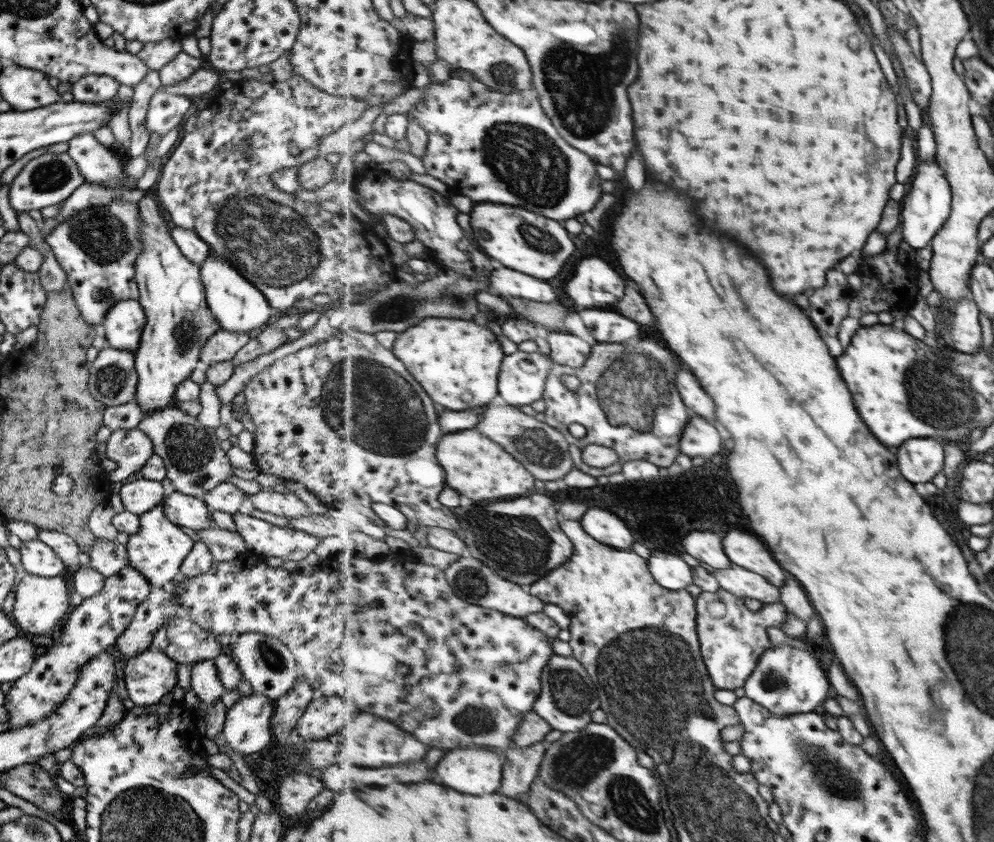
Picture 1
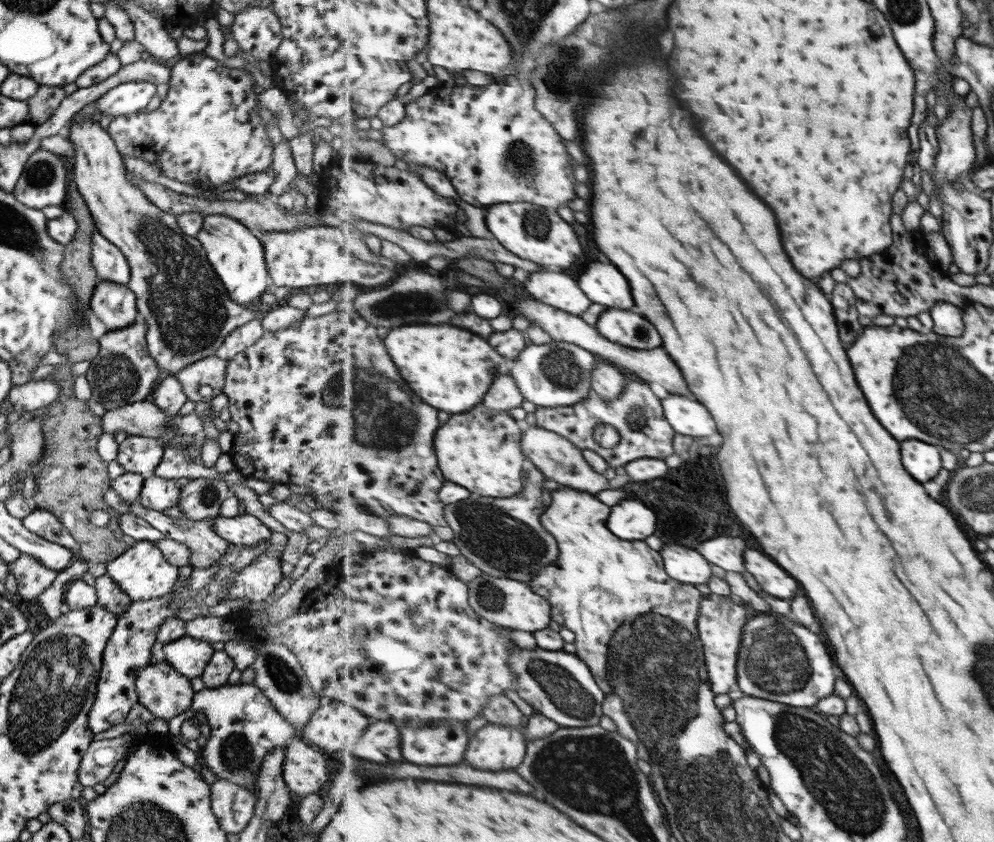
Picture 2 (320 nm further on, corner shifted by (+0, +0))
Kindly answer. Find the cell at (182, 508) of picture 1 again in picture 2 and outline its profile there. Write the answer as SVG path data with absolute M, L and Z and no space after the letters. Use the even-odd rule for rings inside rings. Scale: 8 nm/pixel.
M152 475L143 480L137 501L143 508L162 512L177 506L179 492L180 487L175 480L165 480Z

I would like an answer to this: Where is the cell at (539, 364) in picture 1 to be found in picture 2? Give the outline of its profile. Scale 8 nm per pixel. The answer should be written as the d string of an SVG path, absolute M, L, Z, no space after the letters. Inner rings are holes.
M553 341L549 344L529 345L515 360L511 360L510 374L517 381L528 401L537 406L573 406L585 400L592 391L592 378L599 357L575 343Z

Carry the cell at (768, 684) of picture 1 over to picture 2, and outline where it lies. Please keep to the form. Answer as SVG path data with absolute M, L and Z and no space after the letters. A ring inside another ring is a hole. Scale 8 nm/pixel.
M761 612L746 622L738 658L738 687L747 696L782 702L799 708L815 709L819 701L835 692L835 660L831 650L817 632L811 632L807 626L797 624L797 621L793 620L791 615Z

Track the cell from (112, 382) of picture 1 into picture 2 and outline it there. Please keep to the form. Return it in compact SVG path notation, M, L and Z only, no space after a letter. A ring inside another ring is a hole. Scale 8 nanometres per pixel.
M136 318L131 324L124 326L122 329L106 330L97 340L97 354L89 360L89 366L84 376L90 388L90 398L98 402L105 411L149 398L155 378L159 376L159 367L156 365L155 360L149 356L146 347L147 327L145 321Z

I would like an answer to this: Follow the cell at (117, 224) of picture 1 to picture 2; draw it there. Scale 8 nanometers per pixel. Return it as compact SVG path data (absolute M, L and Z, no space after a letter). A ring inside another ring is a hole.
M97 230L92 231L90 263L97 280L126 285L129 280L129 268L121 251L111 244Z

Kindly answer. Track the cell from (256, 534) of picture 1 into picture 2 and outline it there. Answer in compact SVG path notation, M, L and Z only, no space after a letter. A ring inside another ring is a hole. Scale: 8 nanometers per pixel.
M240 514L234 518L217 516L212 523L213 533L229 545L259 546L270 541L271 533L255 516Z

